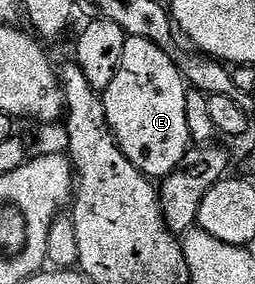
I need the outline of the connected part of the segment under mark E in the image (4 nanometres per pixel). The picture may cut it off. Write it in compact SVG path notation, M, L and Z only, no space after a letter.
M129 37L112 85L101 92L110 132L119 149L152 181L161 181L174 172L192 146L186 116L187 90L186 80L164 49L144 41L144 37Z

